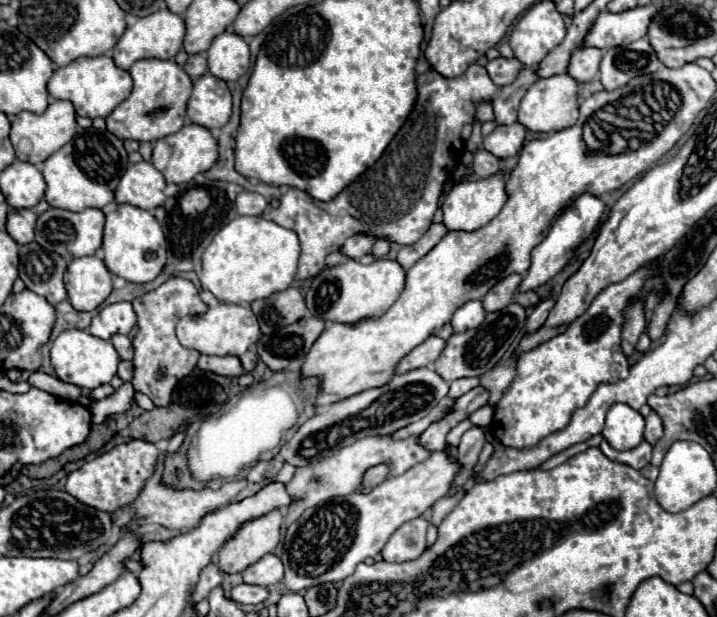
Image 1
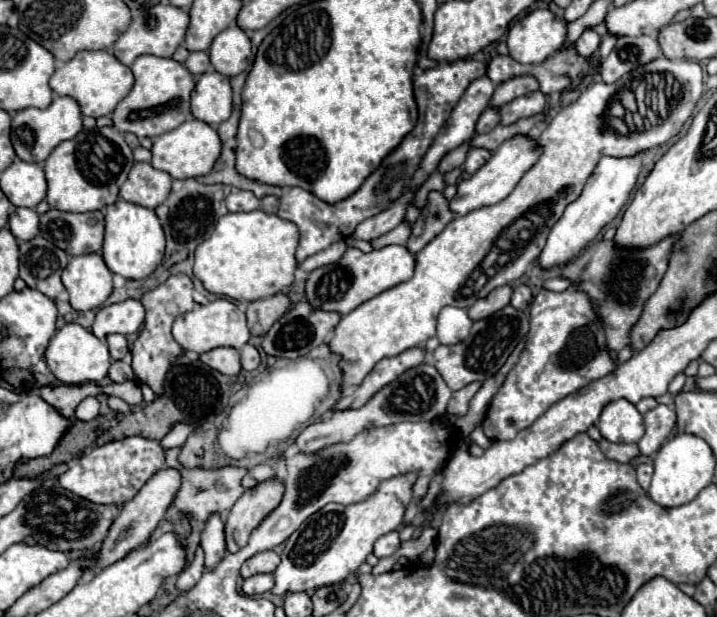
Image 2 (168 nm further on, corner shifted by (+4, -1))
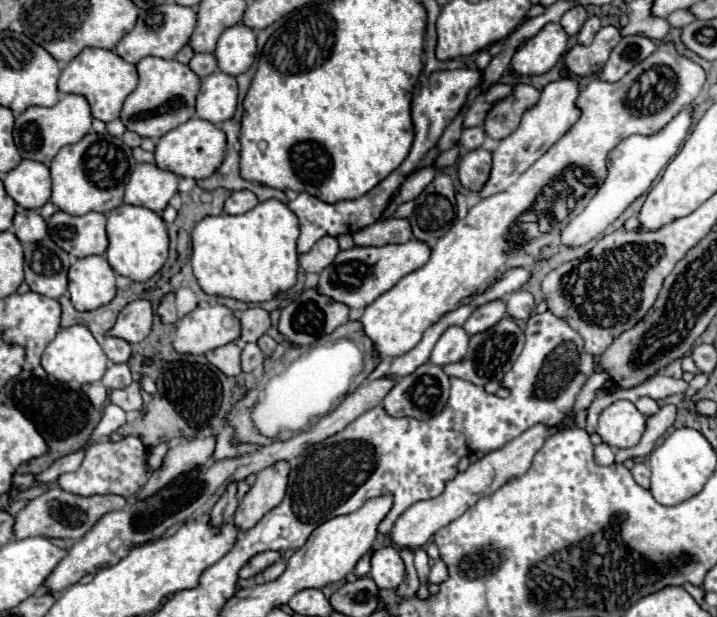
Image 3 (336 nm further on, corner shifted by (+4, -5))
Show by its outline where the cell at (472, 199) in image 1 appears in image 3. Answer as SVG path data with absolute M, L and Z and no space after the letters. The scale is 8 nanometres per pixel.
M562 76L560 80L550 82L542 90L538 104L522 116L520 126L510 136L500 140L498 148L492 152L494 164L492 164L490 180L482 186L482 192L478 192L480 198L488 198L498 192L504 192L510 184L516 182L516 178L520 174L524 174L542 154L548 152L548 148L552 144L556 144L570 130L570 126L580 118L580 110L574 104L576 98L578 98L578 88L576 88L574 78L570 78L570 76Z

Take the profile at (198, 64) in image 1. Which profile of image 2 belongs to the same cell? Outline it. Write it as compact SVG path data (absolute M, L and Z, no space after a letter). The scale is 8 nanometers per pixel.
M192 52L188 56L188 60L184 62L184 66L194 74L194 76L200 76L204 72L210 70L210 58L208 58L208 52Z

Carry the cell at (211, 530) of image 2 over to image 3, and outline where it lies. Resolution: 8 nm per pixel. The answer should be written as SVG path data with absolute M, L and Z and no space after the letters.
M230 484L226 488L226 492L222 494L222 498L218 500L218 504L214 504L214 508L210 510L210 524L214 524L214 528L218 528L218 524L232 522L236 506L238 506L238 502L236 502L236 484Z

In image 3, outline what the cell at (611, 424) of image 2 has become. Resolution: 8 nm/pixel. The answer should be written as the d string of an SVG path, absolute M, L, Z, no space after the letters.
M616 400L600 412L596 432L614 448L636 446L644 434L646 416L636 410L628 400Z

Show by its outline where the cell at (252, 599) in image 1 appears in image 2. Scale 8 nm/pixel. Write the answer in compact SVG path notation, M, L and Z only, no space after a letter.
M254 574L254 576L244 580L242 592L246 592L248 596L256 596L256 594L268 592L272 586L274 586L274 576L272 574Z

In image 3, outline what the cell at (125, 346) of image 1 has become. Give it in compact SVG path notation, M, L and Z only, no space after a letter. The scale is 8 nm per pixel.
M106 336L102 350L110 362L128 362L128 358L130 358L130 344L126 340L120 340L114 336Z

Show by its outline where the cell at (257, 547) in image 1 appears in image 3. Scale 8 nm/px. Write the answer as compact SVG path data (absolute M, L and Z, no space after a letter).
M278 462L258 472L254 486L246 492L234 514L234 524L238 524L242 532L250 530L266 512L282 502L288 486L288 472L288 462Z

